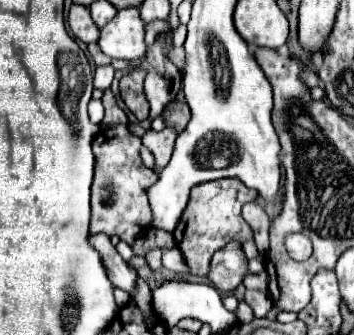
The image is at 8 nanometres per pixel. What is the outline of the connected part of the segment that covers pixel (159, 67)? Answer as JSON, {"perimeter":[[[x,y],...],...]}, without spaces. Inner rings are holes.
{"perimeter":[[[154,42],[153,50],[149,50],[145,60],[141,64],[141,69],[146,72],[144,80],[144,94],[148,98],[150,105],[149,117],[141,121],[136,119],[134,114],[130,114],[130,110],[124,106],[122,98],[120,98],[120,90],[118,90],[118,82],[124,74],[128,74],[128,70],[120,70],[116,72],[114,76],[114,82],[112,82],[112,92],[118,100],[118,106],[128,114],[128,120],[130,124],[136,124],[148,130],[151,128],[151,122],[162,114],[162,110],[166,108],[168,102],[172,102],[178,94],[178,90],[182,88],[182,73],[174,66],[169,60],[164,58],[164,44],[160,42]]]}

